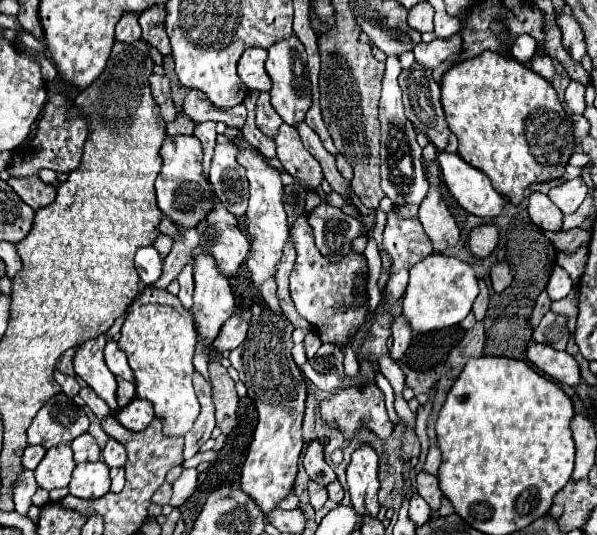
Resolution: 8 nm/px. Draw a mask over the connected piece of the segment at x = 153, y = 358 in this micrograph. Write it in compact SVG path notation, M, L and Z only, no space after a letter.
M154 285L144 287L134 299L120 331L118 347L128 355L136 379L136 395L154 403L156 417L164 419L166 435L186 435L200 413L200 403L192 387L196 341L192 313L184 309L176 295Z

